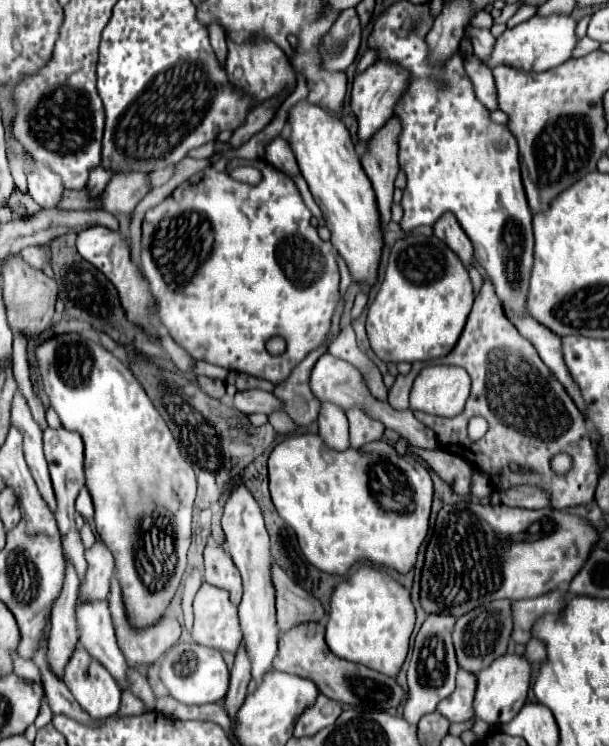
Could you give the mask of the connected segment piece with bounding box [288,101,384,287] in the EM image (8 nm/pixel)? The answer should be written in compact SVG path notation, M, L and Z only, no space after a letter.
M300 101L290 109L288 123L292 129L290 147L296 155L300 173L322 211L324 223L330 229L332 245L346 261L352 279L372 287L378 279L378 265L384 247L382 221L372 185L360 167L360 157L354 149L346 125L330 111L308 101Z

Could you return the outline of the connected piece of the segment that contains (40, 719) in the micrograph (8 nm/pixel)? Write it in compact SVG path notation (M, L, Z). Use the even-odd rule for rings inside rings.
M46 697L42 699L42 707L40 707L40 715L36 717L36 721L34 721L34 725L40 729L40 727L44 727L44 725L48 725L50 721L52 721L52 711L50 711L50 705L48 705L48 701L46 701Z

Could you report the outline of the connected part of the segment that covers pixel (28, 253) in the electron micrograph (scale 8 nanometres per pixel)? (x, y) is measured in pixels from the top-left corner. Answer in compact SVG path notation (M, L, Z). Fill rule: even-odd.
M26 247L22 251L24 259L28 259L28 263L32 263L32 267L44 267L44 263L50 263L48 259L48 247L46 249L36 249L36 247Z

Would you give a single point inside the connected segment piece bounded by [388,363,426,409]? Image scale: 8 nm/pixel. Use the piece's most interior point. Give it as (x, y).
(397, 396)

